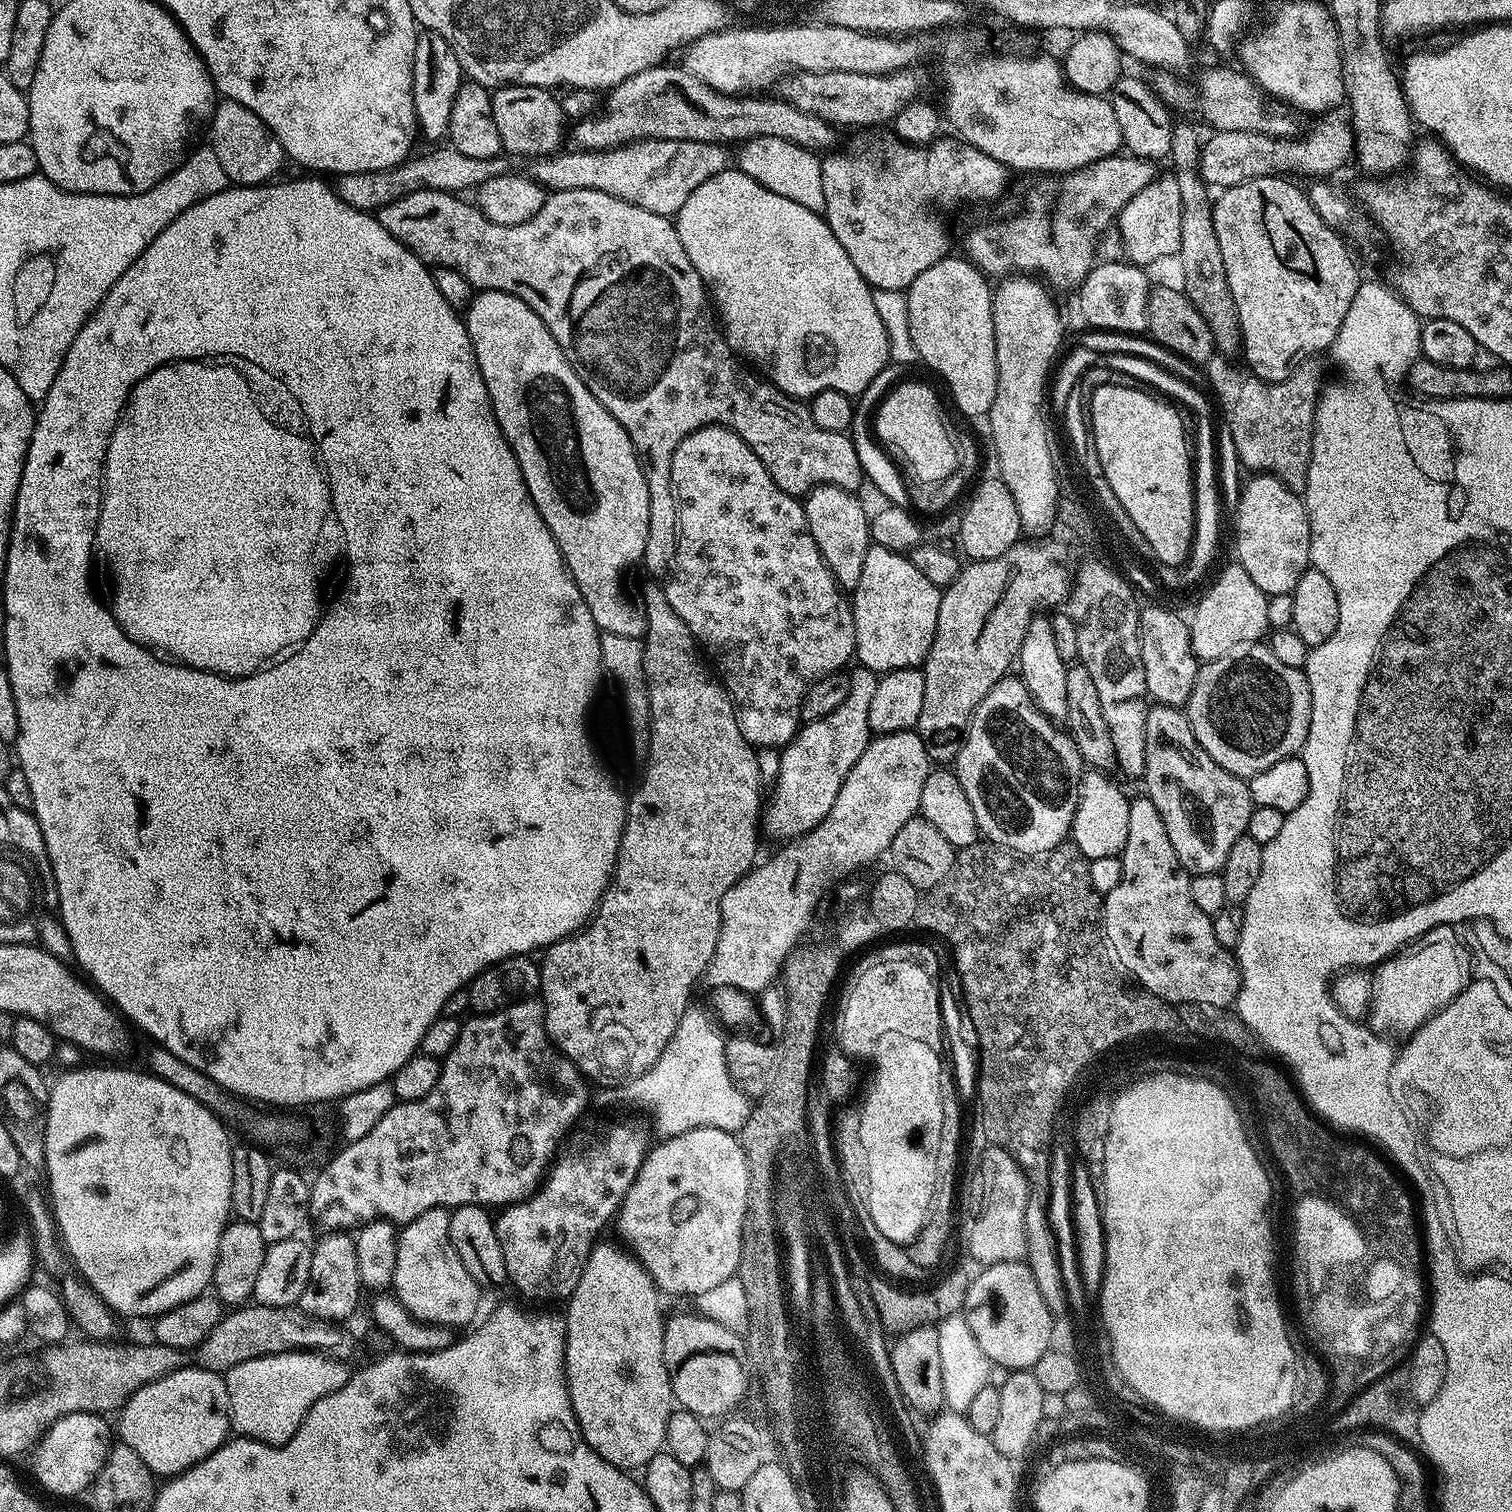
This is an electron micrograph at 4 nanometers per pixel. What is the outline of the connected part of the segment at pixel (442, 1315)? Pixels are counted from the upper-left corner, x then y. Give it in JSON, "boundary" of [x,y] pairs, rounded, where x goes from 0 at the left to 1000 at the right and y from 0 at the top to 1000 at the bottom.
{"boundary":[[[285,799],[264,813],[263,831],[259,851],[269,866],[283,876],[313,875],[312,873],[317,865],[319,853],[311,840],[306,837],[306,832],[303,832],[303,827],[300,827],[300,821],[298,821],[297,800]]]}

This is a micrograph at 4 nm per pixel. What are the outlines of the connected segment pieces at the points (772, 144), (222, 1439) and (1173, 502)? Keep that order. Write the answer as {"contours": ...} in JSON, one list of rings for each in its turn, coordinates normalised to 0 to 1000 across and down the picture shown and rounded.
{"contours":[[[[503,90],[500,93],[491,93],[492,101],[489,103],[489,113],[499,118],[507,126],[512,126],[512,128],[517,128],[517,131],[522,131],[536,140],[544,141],[545,129],[544,128],[544,112],[540,101],[528,97],[525,94],[520,94],[517,91]]],[[[125,903],[119,905],[116,907],[111,907],[107,911],[104,911],[102,914],[99,914],[97,917],[94,917],[94,919],[89,921],[81,931],[79,932],[79,937],[79,950],[79,952],[83,956],[89,956],[89,960],[94,964],[94,967],[97,967],[97,970],[99,970],[101,976],[104,978],[113,978],[119,976],[124,971],[128,971],[131,967],[134,967],[139,962],[142,962],[151,952],[153,938],[152,938],[152,922],[149,919],[149,914],[148,910],[145,907],[140,907],[132,903]]],[[[729,254],[721,260],[721,288],[731,319],[737,324],[737,329],[747,340],[750,348],[755,352],[757,358],[761,358],[764,370],[767,372],[768,370],[773,373],[776,377],[785,372],[789,366],[790,348],[790,304],[787,301],[786,289],[786,291],[783,289],[783,280],[777,271],[774,267],[754,255],[745,257]]]]}

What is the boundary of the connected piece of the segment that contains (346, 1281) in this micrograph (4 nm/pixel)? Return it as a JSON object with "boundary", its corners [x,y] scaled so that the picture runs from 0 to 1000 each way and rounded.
{"boundary":[[[217,813],[214,817],[210,823],[206,823],[205,845],[202,848],[202,853],[200,853],[197,864],[206,870],[228,874],[225,873],[229,872],[235,866],[235,862],[238,860],[238,854],[239,855],[235,821],[228,813]]]}

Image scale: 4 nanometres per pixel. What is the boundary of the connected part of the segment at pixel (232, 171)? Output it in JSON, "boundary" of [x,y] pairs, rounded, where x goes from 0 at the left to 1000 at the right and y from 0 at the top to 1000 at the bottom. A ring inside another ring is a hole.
{"boundary":[[[149,65],[145,67],[141,72],[140,82],[139,97],[144,103],[144,107],[153,121],[158,124],[170,124],[179,120],[187,108],[188,108],[188,97],[173,79],[167,73],[163,73],[163,70],[159,68]]]}

